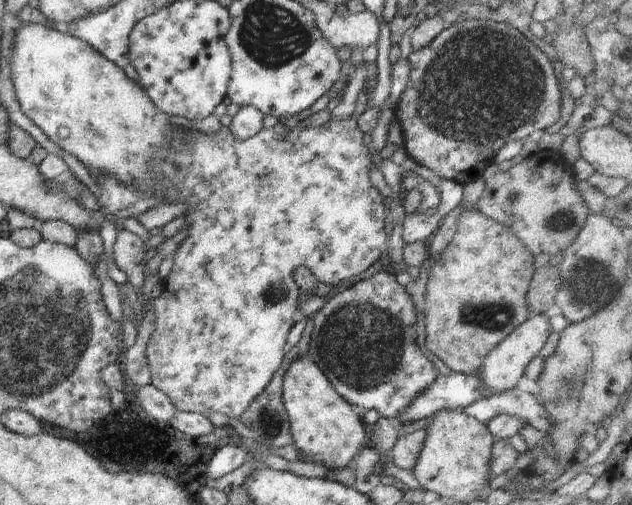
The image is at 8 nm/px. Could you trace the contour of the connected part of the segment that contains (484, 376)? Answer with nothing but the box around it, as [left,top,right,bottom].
[478,314,553,394]

